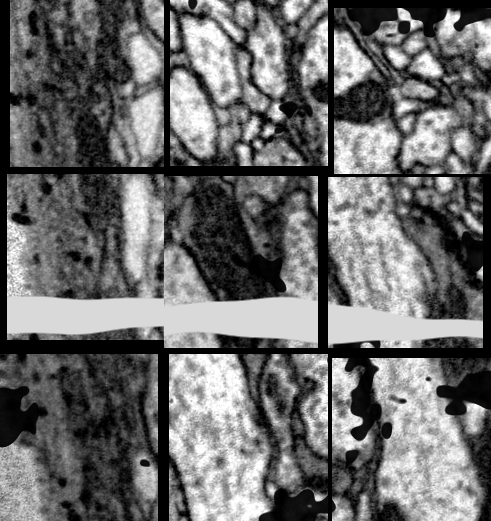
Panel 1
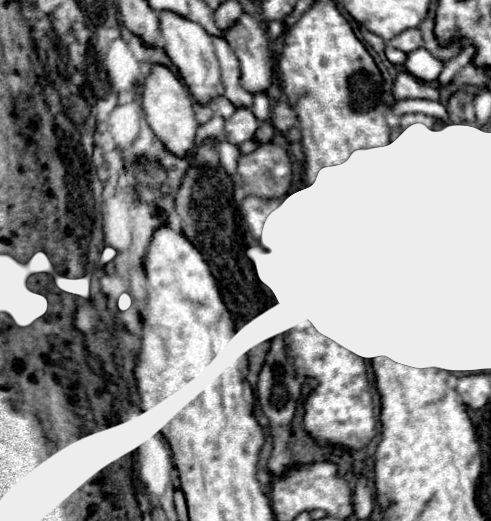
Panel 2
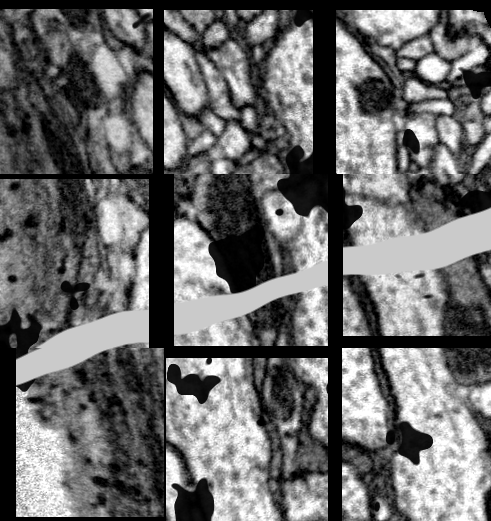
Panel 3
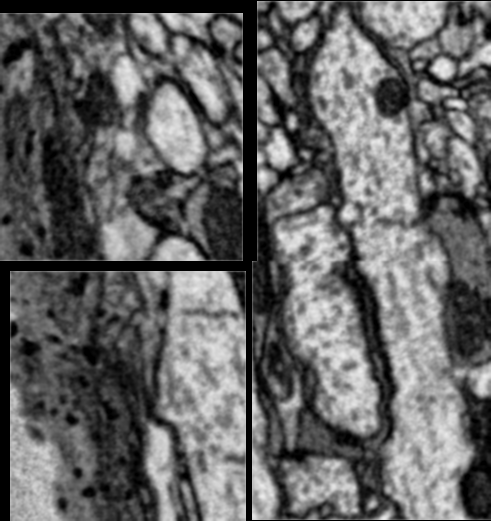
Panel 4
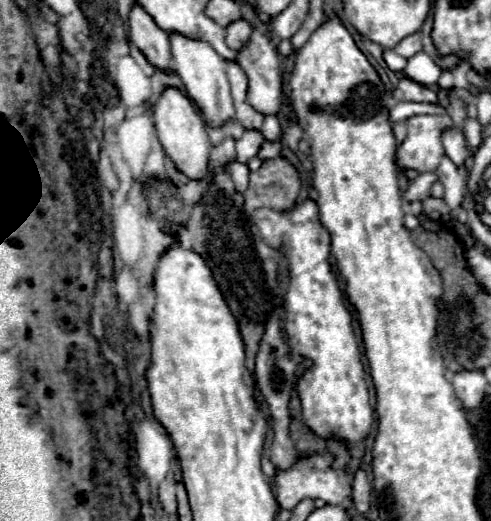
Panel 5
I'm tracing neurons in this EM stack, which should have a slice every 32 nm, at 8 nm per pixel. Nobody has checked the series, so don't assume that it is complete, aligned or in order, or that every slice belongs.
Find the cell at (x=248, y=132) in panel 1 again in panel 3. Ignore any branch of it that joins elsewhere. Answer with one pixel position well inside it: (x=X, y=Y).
(x=236, y=142)

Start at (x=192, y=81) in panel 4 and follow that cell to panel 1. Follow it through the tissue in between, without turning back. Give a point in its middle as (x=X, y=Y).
(x=211, y=51)

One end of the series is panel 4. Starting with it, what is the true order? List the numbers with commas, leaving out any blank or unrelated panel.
4, 3, 2, 5, 1

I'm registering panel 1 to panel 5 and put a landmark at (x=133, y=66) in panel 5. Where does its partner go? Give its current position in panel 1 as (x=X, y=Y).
(x=143, y=41)

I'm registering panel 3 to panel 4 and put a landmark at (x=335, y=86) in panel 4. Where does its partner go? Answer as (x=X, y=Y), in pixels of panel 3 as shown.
(x=292, y=80)

